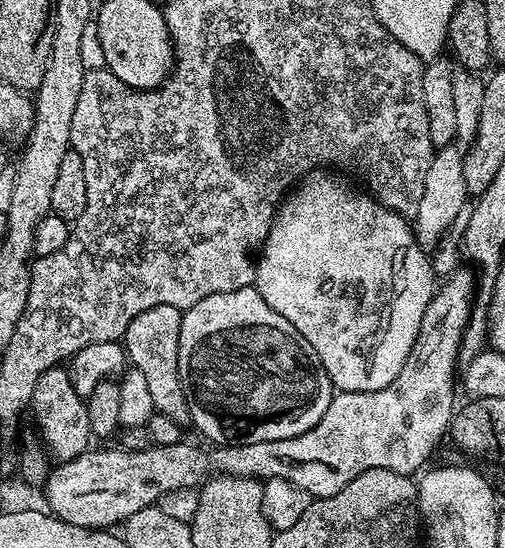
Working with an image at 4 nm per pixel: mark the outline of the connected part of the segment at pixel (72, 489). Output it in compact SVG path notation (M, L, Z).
M458 268L453 271L452 274L448 275L444 279L445 282L436 287L433 299L427 304L427 312L423 316L423 324L419 324L419 336L415 336L415 344L411 348L411 352L407 352L407 361L404 362L403 368L399 368L399 376L395 376L395 380L391 380L391 384L387 384L387 388L379 388L375 392L347 392L346 390L334 393L333 399L331 400L331 404L327 404L327 412L323 412L323 416L319 420L319 424L315 424L315 428L311 428L307 432L303 432L299 436L291 436L287 440L267 440L266 442L260 442L259 444L243 444L242 442L236 444L221 444L216 448L209 448L213 450L200 450L197 446L188 446L188 441L183 440L179 444L167 444L166 446L148 446L146 450L122 450L120 448L114 448L114 450L95 450L95 448L89 448L85 451L85 453L79 455L75 459L71 459L69 461L62 461L60 465L56 468L50 469L49 477L45 479L43 483L43 491L45 490L45 502L44 505L48 507L51 511L54 518L61 518L64 522L70 522L71 524L75 524L76 526L88 526L90 530L99 530L102 528L113 528L113 525L116 524L124 524L131 516L135 516L135 512L139 512L143 508L147 508L148 506L152 506L154 504L160 503L161 497L164 496L167 492L175 492L175 488L187 488L188 486L192 486L194 488L200 487L202 483L206 481L210 476L218 475L218 474L230 474L231 476L235 476L236 478L256 478L258 480L264 480L266 478L282 478L283 480L287 480L293 486L298 486L299 488L303 488L306 492L308 492L313 498L326 498L327 496L335 496L335 492L339 492L343 488L347 488L347 484L351 484L351 480L355 480L360 474L363 472L367 472L371 468L387 468L391 472L399 472L400 474L408 474L410 476L416 475L418 471L422 469L426 465L425 461L428 460L429 457L433 454L433 449L436 448L437 445L441 442L441 437L444 439L449 432L449 421L453 418L455 413L455 405L453 406L453 373L458 373L459 363L457 360L457 352L459 350L459 344L463 340L463 336L465 335L465 329L467 328L467 324L469 323L469 316L473 313L473 307L475 305L475 274L472 269L469 268Z

